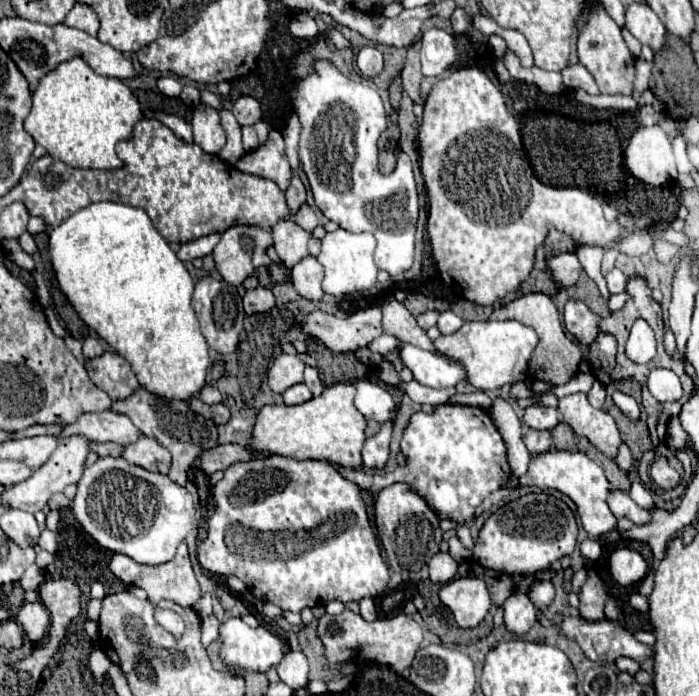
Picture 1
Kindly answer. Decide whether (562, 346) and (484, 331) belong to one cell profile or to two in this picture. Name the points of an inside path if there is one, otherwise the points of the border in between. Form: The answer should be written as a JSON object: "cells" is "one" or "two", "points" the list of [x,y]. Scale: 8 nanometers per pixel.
{"cells":"two","points":[[490,319],[494,321],[518,320],[523,324],[527,324],[527,326],[532,326],[537,331],[539,343],[528,367],[529,377]]}

